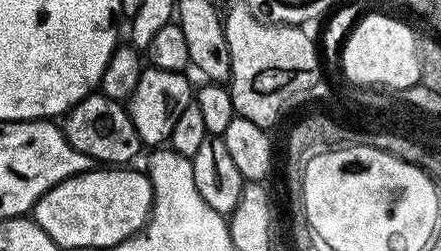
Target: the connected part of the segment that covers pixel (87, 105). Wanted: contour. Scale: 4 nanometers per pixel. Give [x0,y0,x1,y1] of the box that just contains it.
[61,91,141,167]

